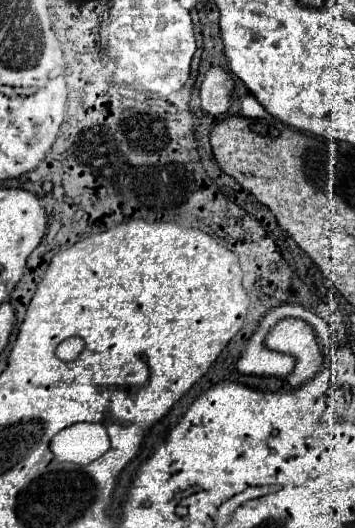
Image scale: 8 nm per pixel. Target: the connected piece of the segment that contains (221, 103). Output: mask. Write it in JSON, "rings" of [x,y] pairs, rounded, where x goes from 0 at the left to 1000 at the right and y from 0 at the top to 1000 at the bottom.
{"rings":[[[594,127],[577,138],[577,150],[561,169],[566,184],[566,206],[594,218],[623,218],[651,199],[651,172],[656,172],[656,150],[645,138],[623,127]]]}

